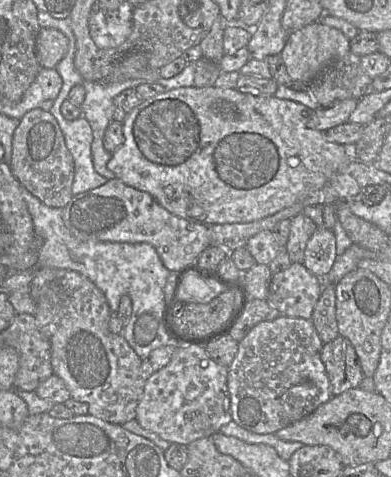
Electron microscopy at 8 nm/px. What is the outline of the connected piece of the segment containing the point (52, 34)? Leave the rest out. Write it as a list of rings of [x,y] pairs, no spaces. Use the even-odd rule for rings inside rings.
[[[41,28],[36,38],[36,57],[41,68],[53,69],[66,56],[68,39],[59,30]]]

